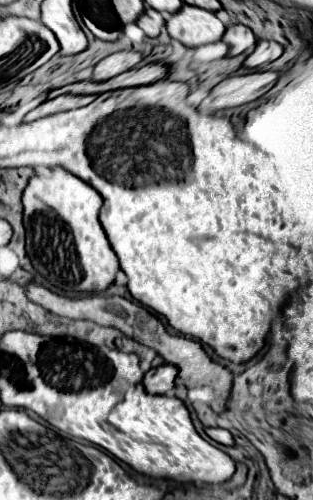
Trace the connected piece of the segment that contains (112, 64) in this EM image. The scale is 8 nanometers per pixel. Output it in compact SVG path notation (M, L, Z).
M123 50L123 52L115 52L109 54L107 58L103 58L93 72L93 80L101 82L101 80L109 80L113 76L119 76L131 68L135 68L139 62L143 60L143 56L139 52L133 50Z

